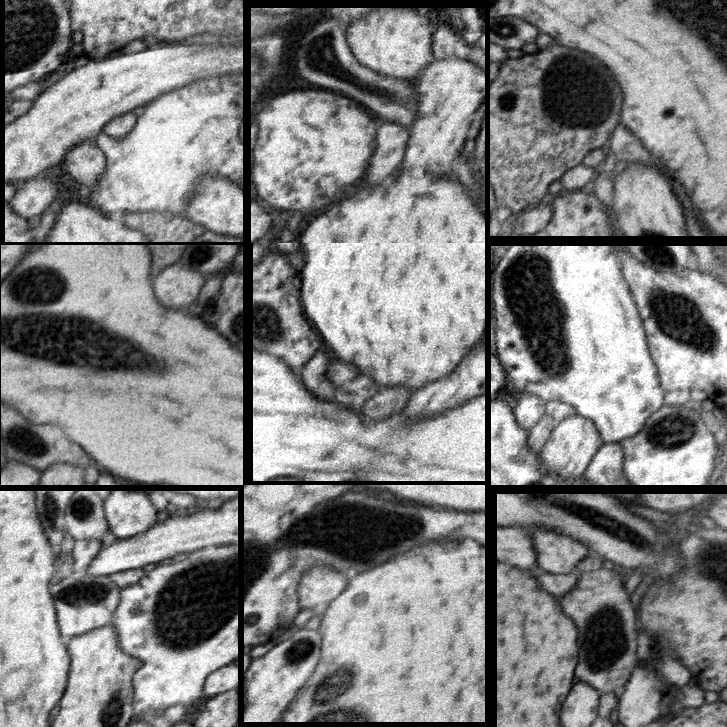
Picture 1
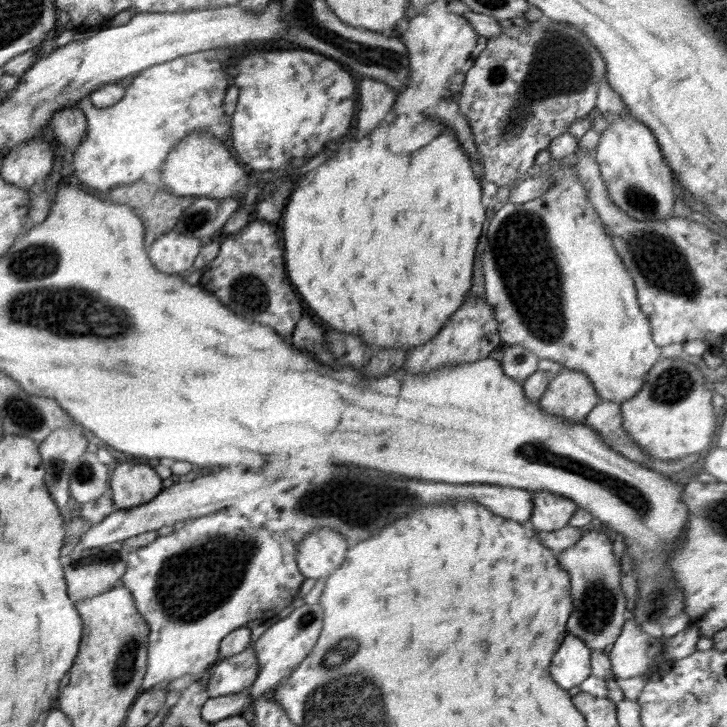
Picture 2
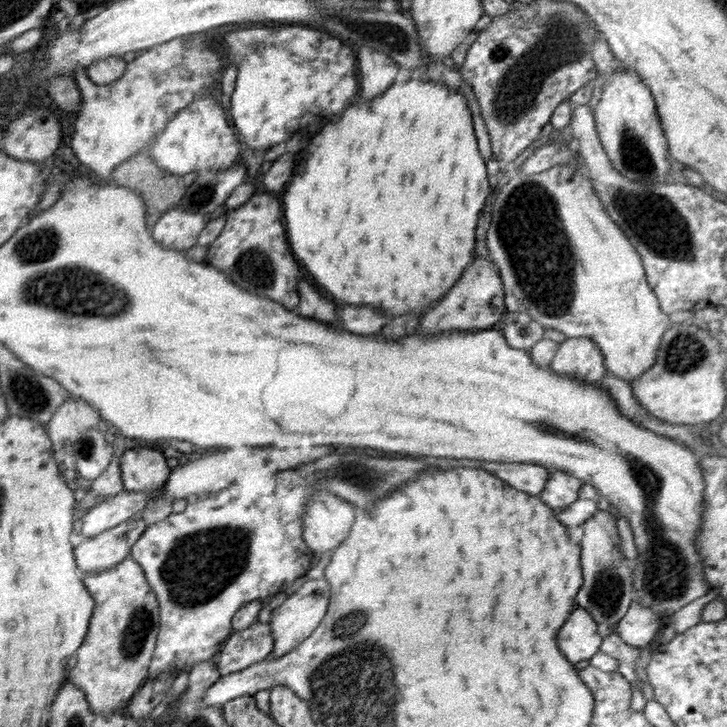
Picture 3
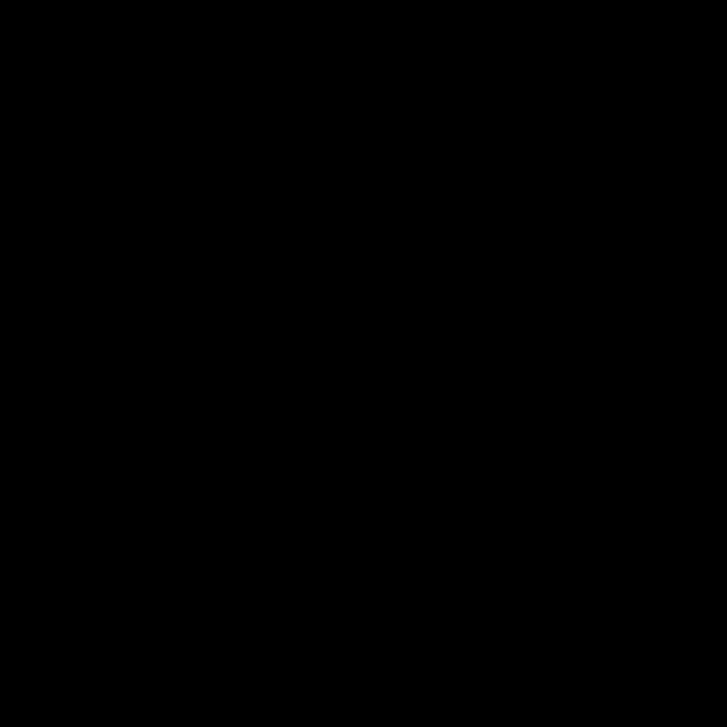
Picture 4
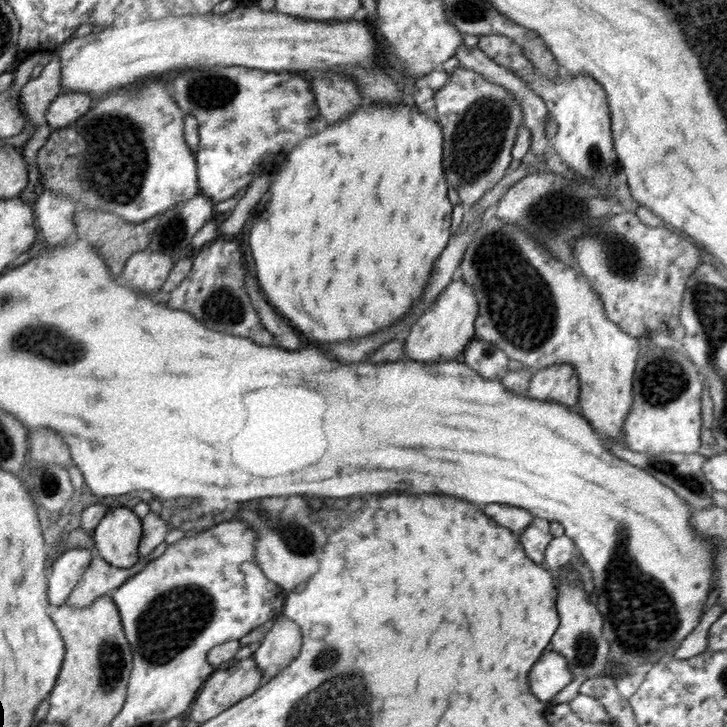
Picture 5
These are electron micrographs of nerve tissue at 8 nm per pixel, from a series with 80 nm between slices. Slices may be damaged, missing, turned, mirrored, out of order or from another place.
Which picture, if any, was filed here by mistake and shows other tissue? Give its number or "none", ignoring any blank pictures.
none

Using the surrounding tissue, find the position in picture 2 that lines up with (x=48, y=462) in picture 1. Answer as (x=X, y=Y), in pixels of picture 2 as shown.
(x=48, y=435)

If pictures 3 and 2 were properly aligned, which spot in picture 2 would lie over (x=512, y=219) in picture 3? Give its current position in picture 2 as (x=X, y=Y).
(x=508, y=246)

